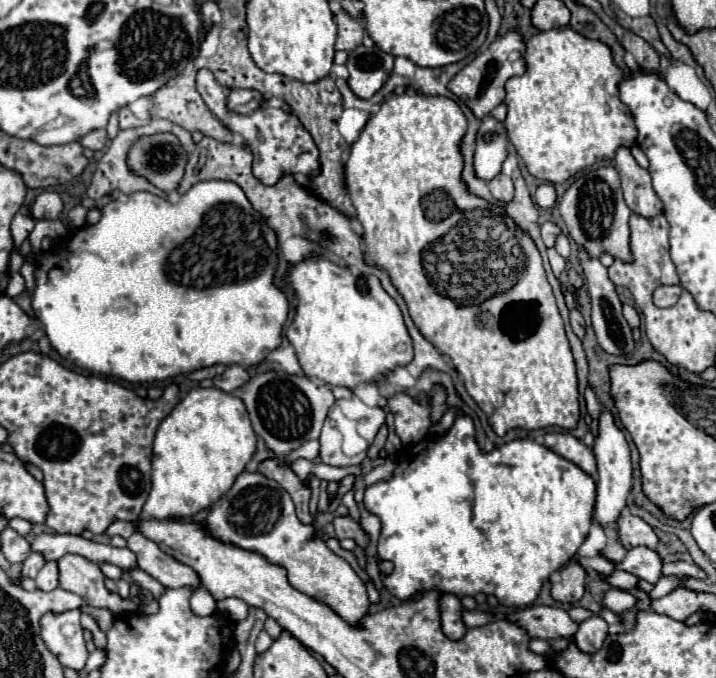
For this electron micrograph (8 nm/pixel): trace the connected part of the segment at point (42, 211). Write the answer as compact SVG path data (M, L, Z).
M42 191L34 205L32 205L32 217L38 219L56 219L62 211L62 199L56 191Z

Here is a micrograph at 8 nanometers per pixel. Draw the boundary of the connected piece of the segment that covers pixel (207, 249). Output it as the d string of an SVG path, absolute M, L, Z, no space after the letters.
M202 181L192 185L186 195L181 196L176 205L152 193L130 195L128 201L112 201L102 207L102 219L92 227L80 227L68 235L62 243L62 253L52 249L44 253L42 263L36 263L36 289L32 297L32 307L38 319L44 323L44 331L54 345L54 349L64 357L74 361L80 369L88 369L100 375L120 377L132 383L162 381L174 375L190 373L216 363L222 365L256 365L266 359L266 355L278 349L282 341L282 327L288 317L288 299L274 285L274 273L278 265L278 235L268 227L266 219L252 207L244 191L236 183L228 181Z

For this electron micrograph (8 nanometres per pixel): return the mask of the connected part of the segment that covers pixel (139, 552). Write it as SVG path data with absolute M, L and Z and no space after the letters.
M132 533L126 545L138 561L138 567L158 579L164 587L176 589L176 587L198 587L198 575L184 563L176 561L174 557L166 555L154 541L146 539L142 533Z

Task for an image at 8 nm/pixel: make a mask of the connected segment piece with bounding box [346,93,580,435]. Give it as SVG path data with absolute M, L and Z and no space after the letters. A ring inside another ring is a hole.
M392 93L370 117L366 127L362 129L358 141L350 147L350 157L346 161L346 187L352 199L352 205L356 207L356 219L362 223L364 233L362 241L366 245L364 249L364 261L372 267L384 269L390 275L392 285L398 289L398 293L404 297L410 317L414 325L420 329L424 339L428 339L440 353L448 355L460 373L466 391L470 397L478 403L478 407L486 413L492 429L496 435L504 435L512 427L524 427L524 429L542 429L542 427L562 427L562 429L574 429L580 419L580 403L578 403L578 381L576 381L576 365L572 359L572 351L564 333L564 323L560 319L552 287L546 281L546 273L542 267L540 251L536 249L532 237L528 231L520 229L512 217L508 217L506 209L500 205L492 205L486 199L474 195L468 191L468 185L462 179L464 159L460 153L460 143L466 135L466 117L462 109L448 97L430 97L430 95L418 95L418 93ZM490 291L500 291L492 297L488 297Z

